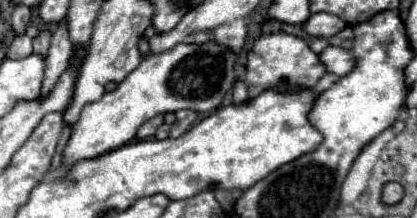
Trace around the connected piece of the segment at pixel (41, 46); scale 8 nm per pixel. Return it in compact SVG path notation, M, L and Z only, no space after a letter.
M44 30L44 32L40 32L40 36L34 38L34 52L38 52L40 56L46 56L48 46L50 46L50 32Z

